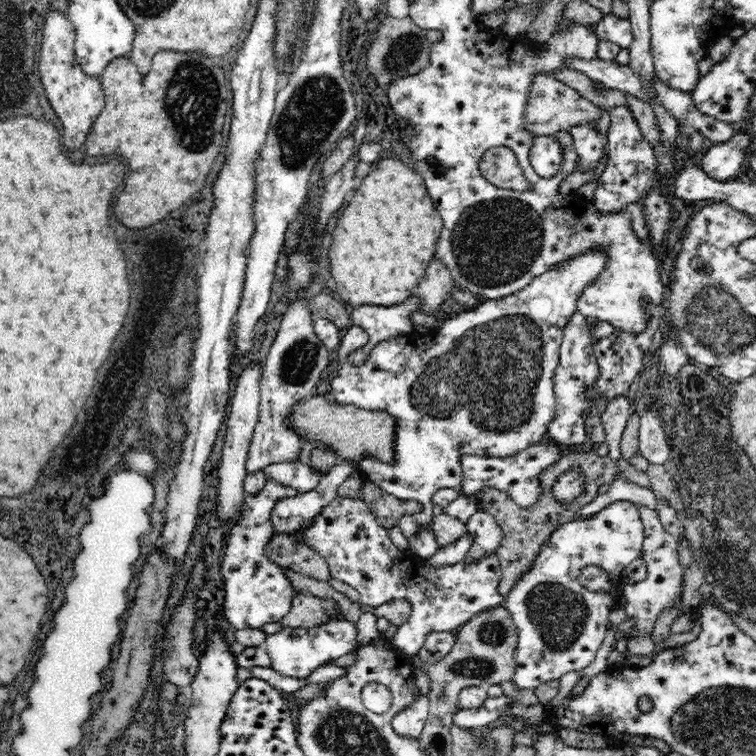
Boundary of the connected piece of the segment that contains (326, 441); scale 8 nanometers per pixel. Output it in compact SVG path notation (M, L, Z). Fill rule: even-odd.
M314 395L312 398L302 400L300 404L296 404L290 412L288 418L290 426L300 434L303 440L308 442L322 442L326 448L332 450L338 456L338 463L345 460L345 462L353 462L359 464L364 454L372 454L376 460L390 464L394 462L394 438L396 438L396 421L394 416L382 410L368 410L359 408L352 404L334 404L327 400L326 396Z

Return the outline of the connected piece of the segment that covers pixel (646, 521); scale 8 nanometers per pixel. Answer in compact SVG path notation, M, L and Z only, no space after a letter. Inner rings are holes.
M638 506L638 510L640 511L640 518L645 530L641 557L644 559L644 563L646 563L647 576L636 584L624 582L622 588L626 601L625 611L627 618L634 620L631 630L635 630L635 634L628 634L627 638L636 636L649 639L652 630L654 630L654 622L656 622L658 614L662 610L666 610L666 608L674 608L674 606L681 604L684 568L679 561L678 542L667 530L664 530L657 511L644 508L643 506Z

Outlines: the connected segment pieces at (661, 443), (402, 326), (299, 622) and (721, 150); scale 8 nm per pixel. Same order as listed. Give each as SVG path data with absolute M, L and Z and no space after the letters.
M649 407L640 416L639 453L649 464L662 465L668 460L670 447L657 410Z
M412 296L408 304L398 306L349 307L351 325L362 328L369 335L369 339L363 347L348 354L348 361L352 365L361 366L367 361L376 343L416 333L415 326L410 323L410 316L414 312L422 312L421 304L416 296Z
M293 591L290 610L277 623L284 627L312 627L342 618L336 600Z
M738 126L730 140L716 143L707 149L700 163L700 168L717 181L726 182L740 170L746 160L752 136L744 126Z

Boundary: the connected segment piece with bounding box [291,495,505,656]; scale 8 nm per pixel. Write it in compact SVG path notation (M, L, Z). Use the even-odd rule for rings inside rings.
M337 495L318 516L291 536L302 545L312 547L326 560L331 576L345 582L359 592L358 602L364 607L357 621L359 648L370 644L380 632L378 616L371 608L385 602L405 598L412 605L408 622L396 628L391 642L402 653L410 656L424 644L431 632L455 632L473 616L502 605L505 596L498 593L502 578L501 562L495 554L484 556L476 562L460 562L452 566L428 566L425 559L409 549L394 546L389 534L359 498Z

